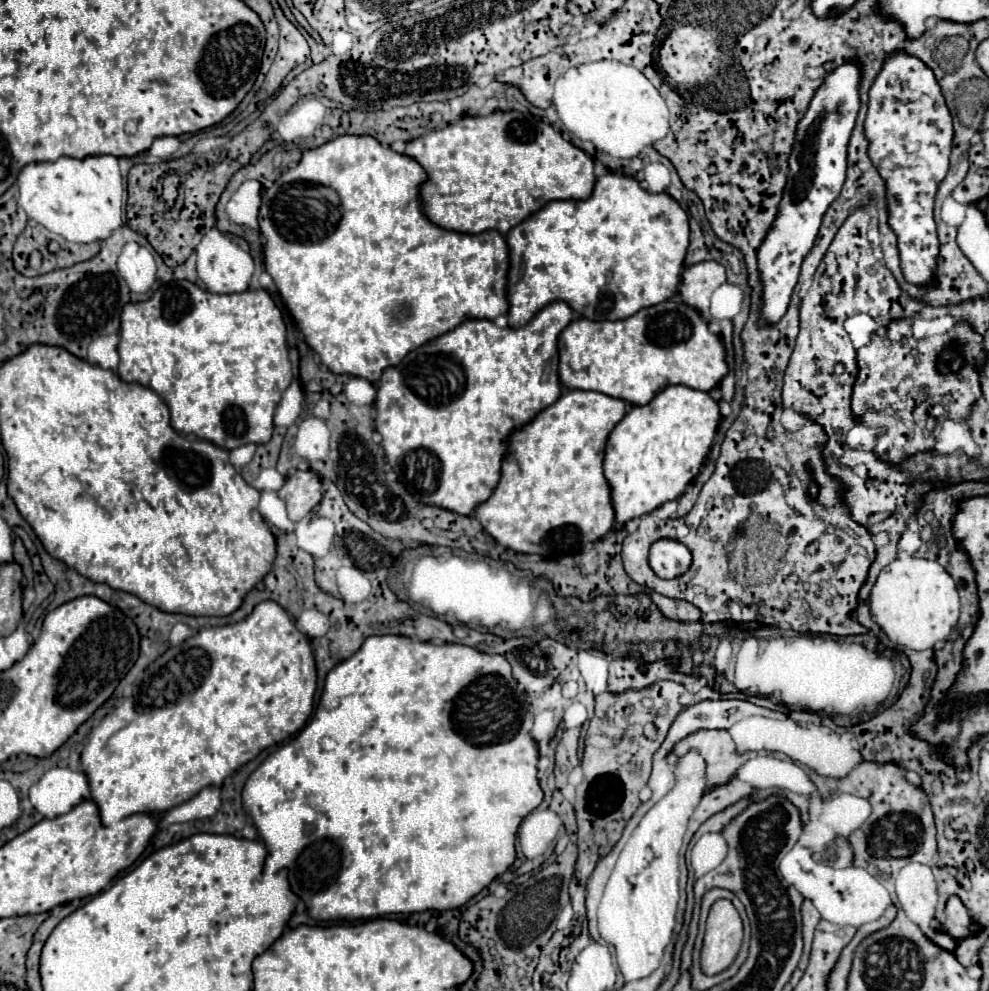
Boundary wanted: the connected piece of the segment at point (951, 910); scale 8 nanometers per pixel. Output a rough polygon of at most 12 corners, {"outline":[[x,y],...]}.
{"outline":[[958,897],[946,903],[946,933],[970,937],[970,915]]}

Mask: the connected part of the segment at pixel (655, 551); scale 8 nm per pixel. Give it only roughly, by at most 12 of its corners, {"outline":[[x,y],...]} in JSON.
{"outline":[[660,539],[650,567],[660,579],[688,571],[692,555],[678,541]]}

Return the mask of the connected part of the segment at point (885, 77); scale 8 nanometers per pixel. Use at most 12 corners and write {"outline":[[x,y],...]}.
{"outline":[[894,53],[870,87],[870,159],[906,281],[928,285],[952,117]]}

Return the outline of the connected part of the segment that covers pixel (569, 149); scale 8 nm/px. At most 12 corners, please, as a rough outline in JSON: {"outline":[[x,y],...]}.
{"outline":[[520,111],[406,143],[426,217],[506,235],[594,159]]}

